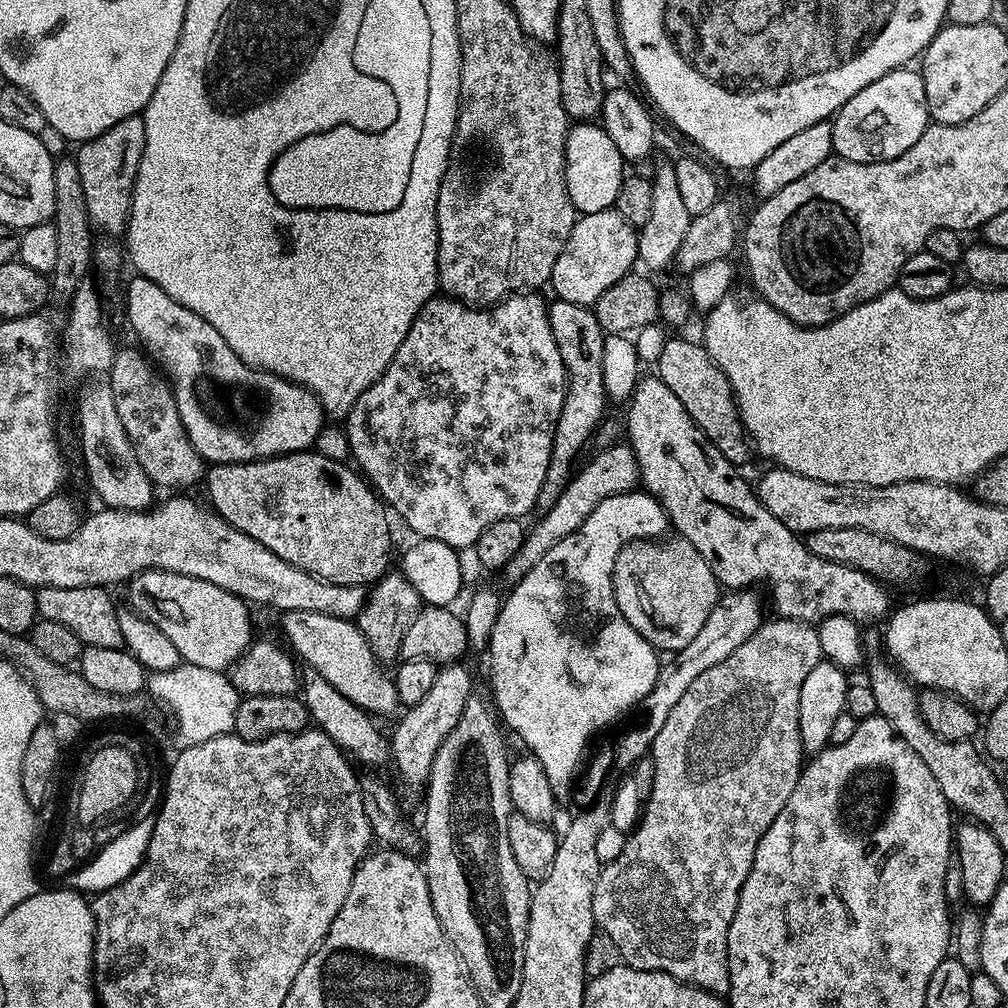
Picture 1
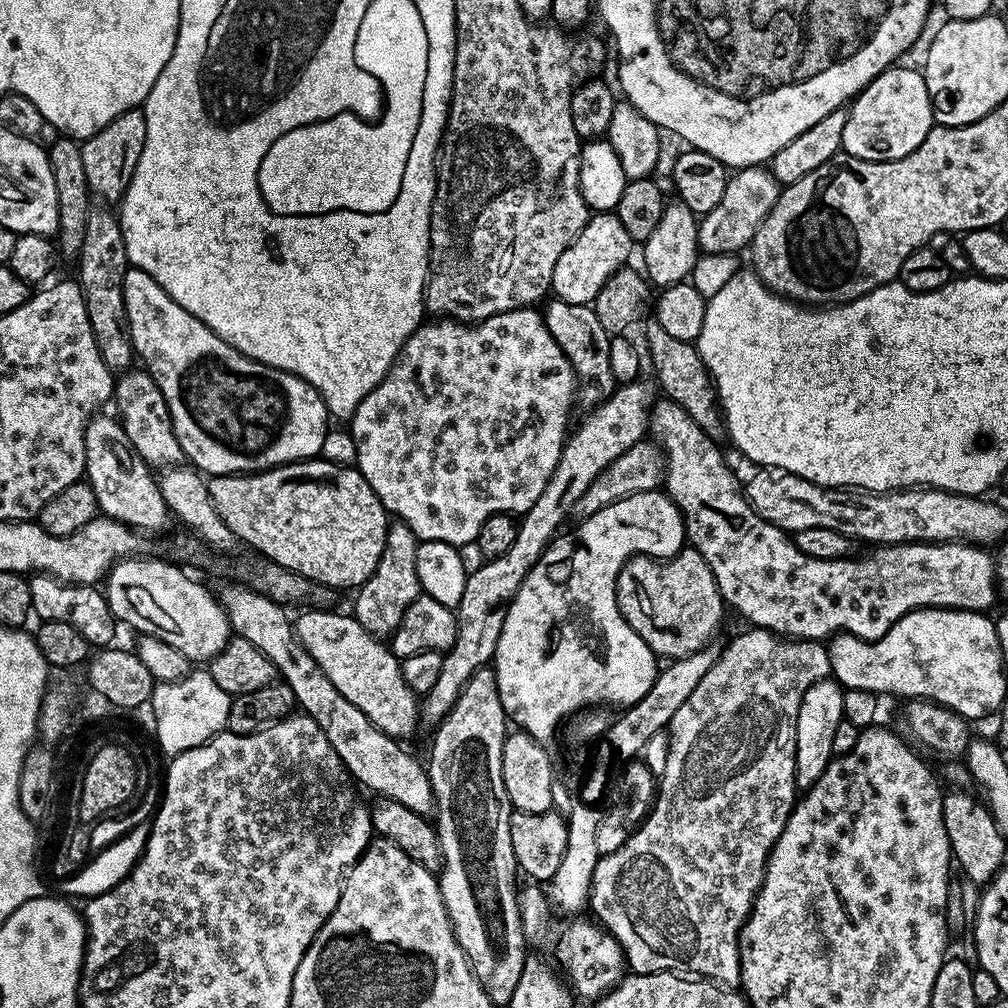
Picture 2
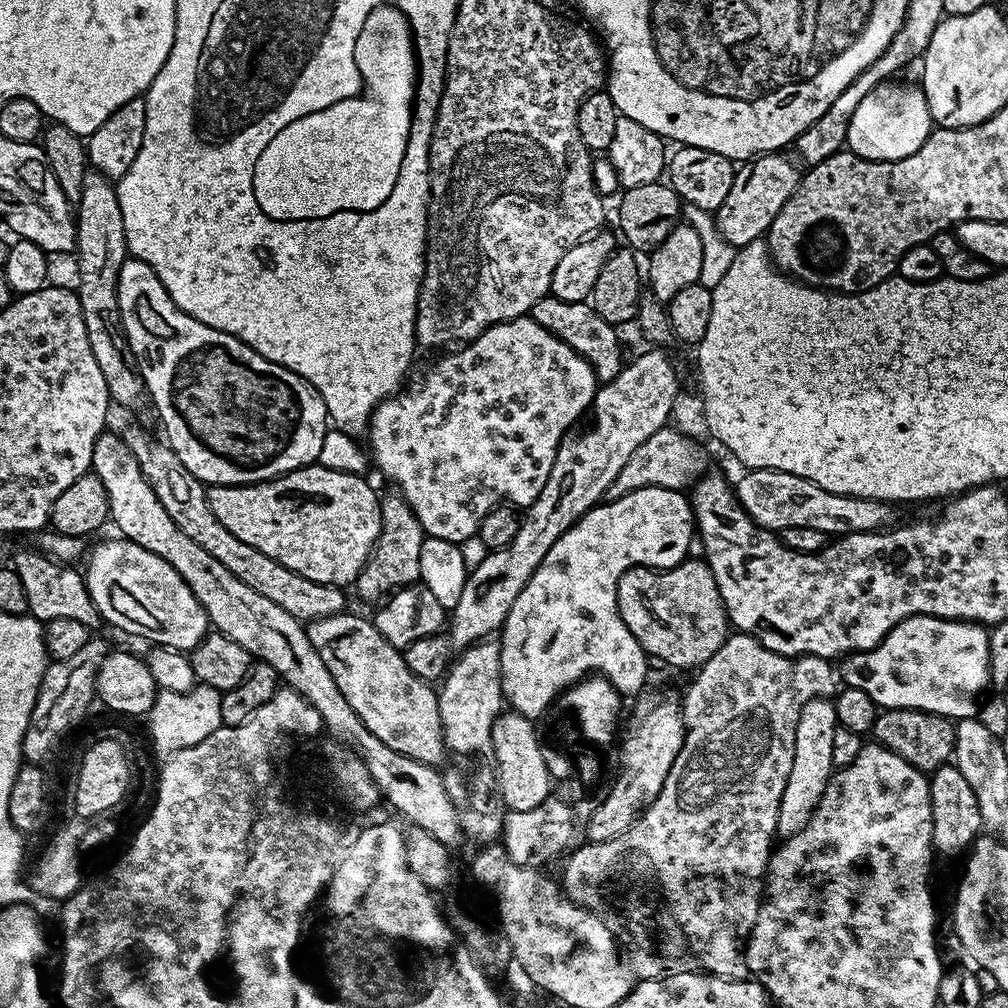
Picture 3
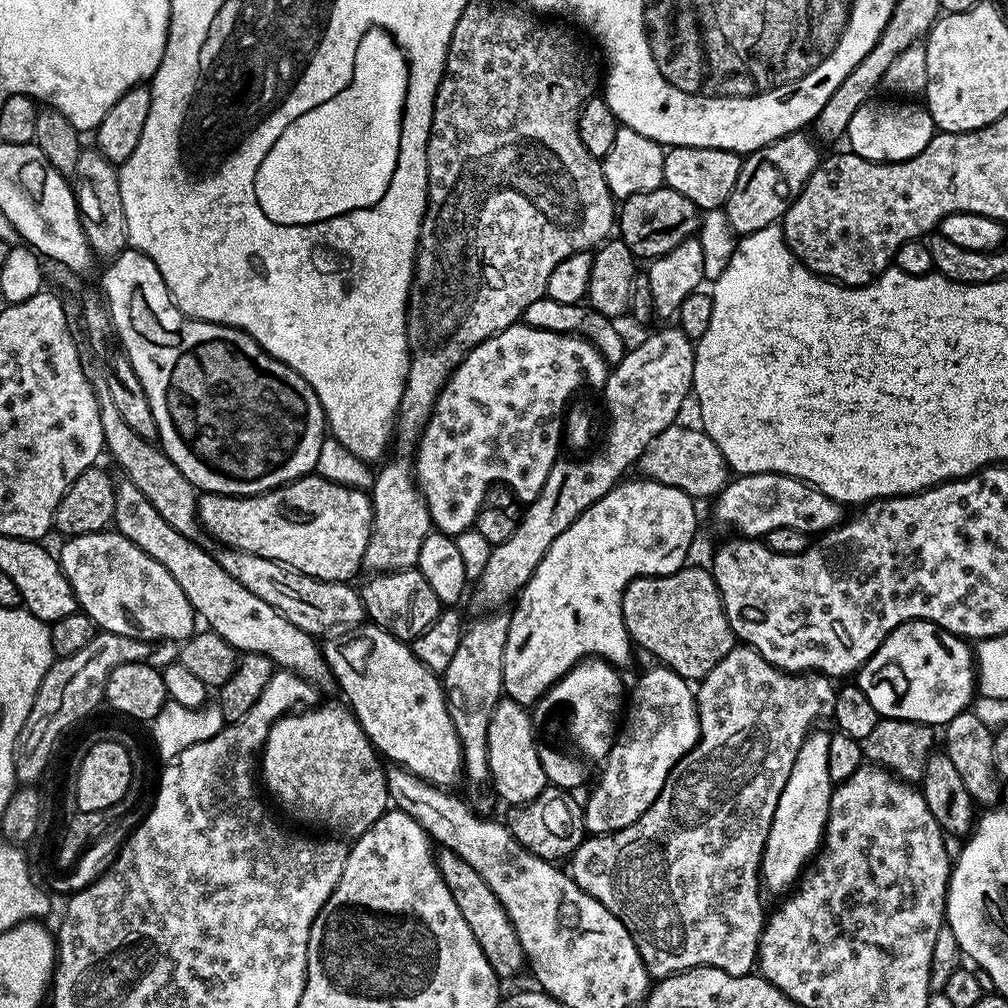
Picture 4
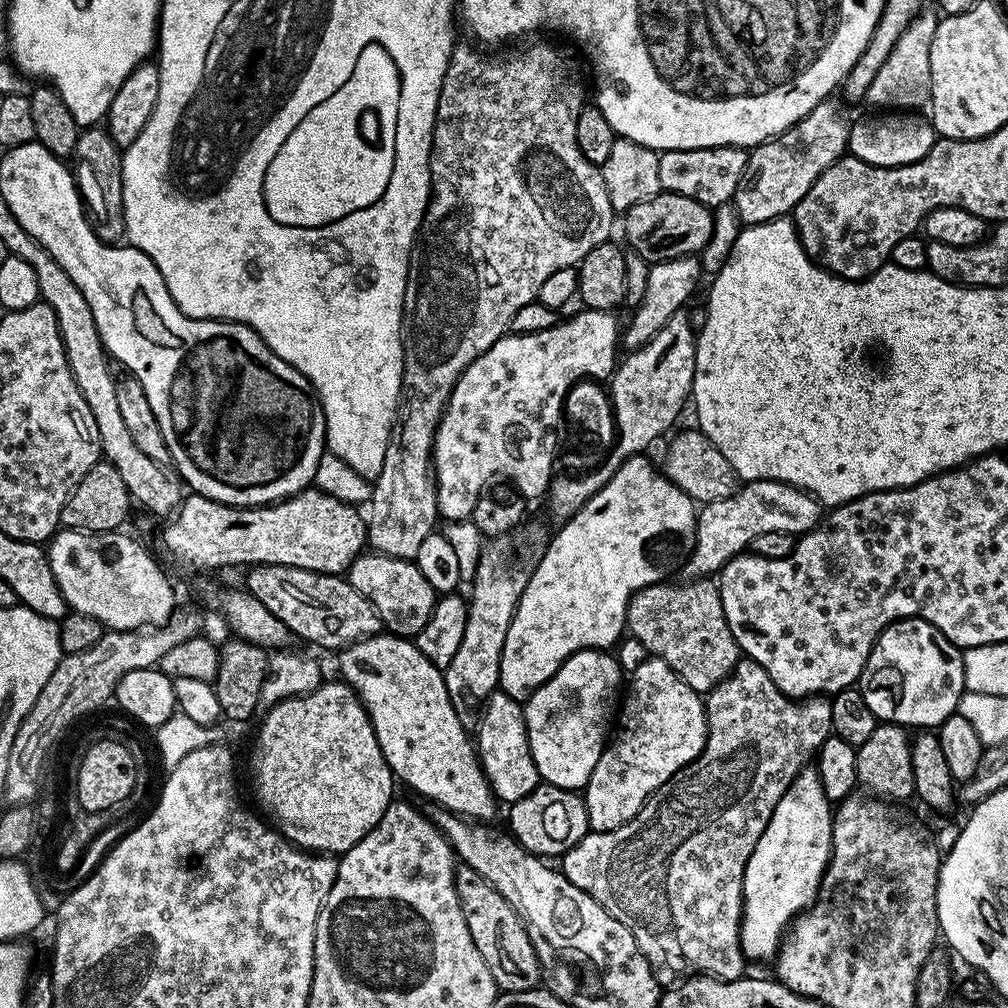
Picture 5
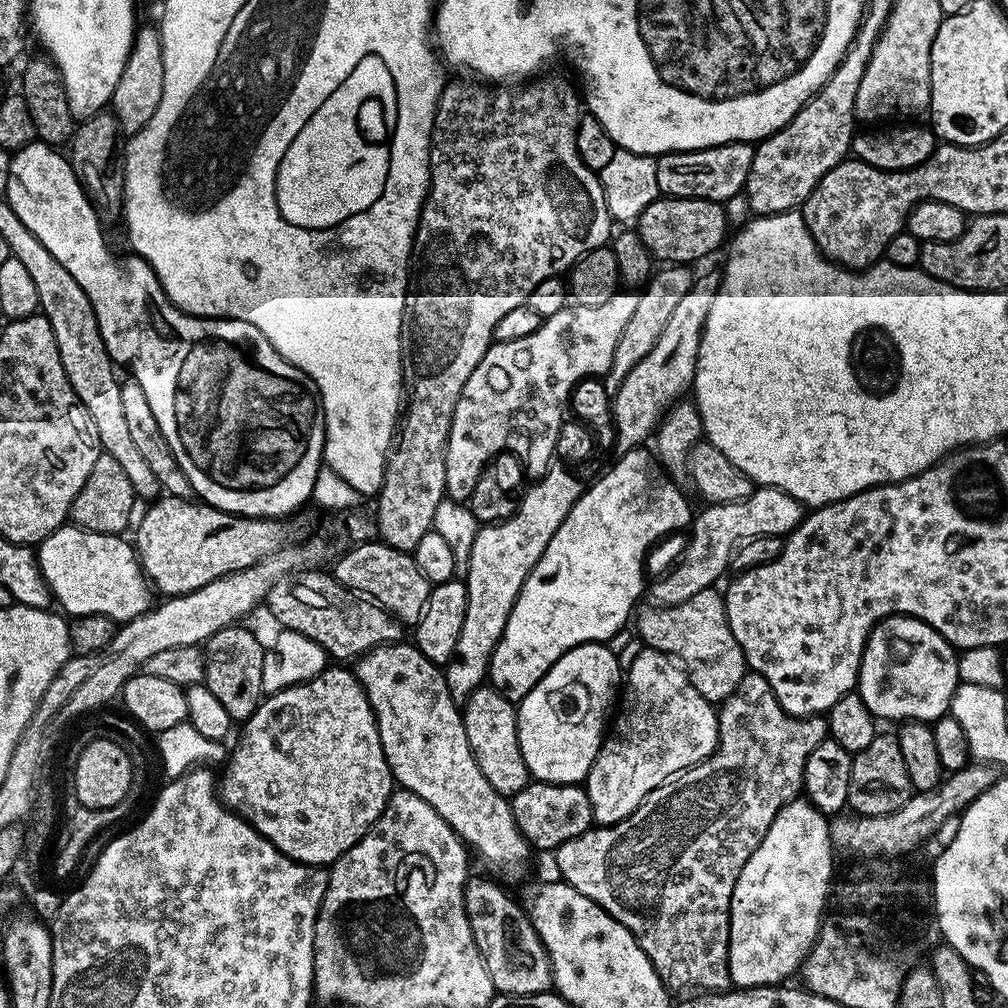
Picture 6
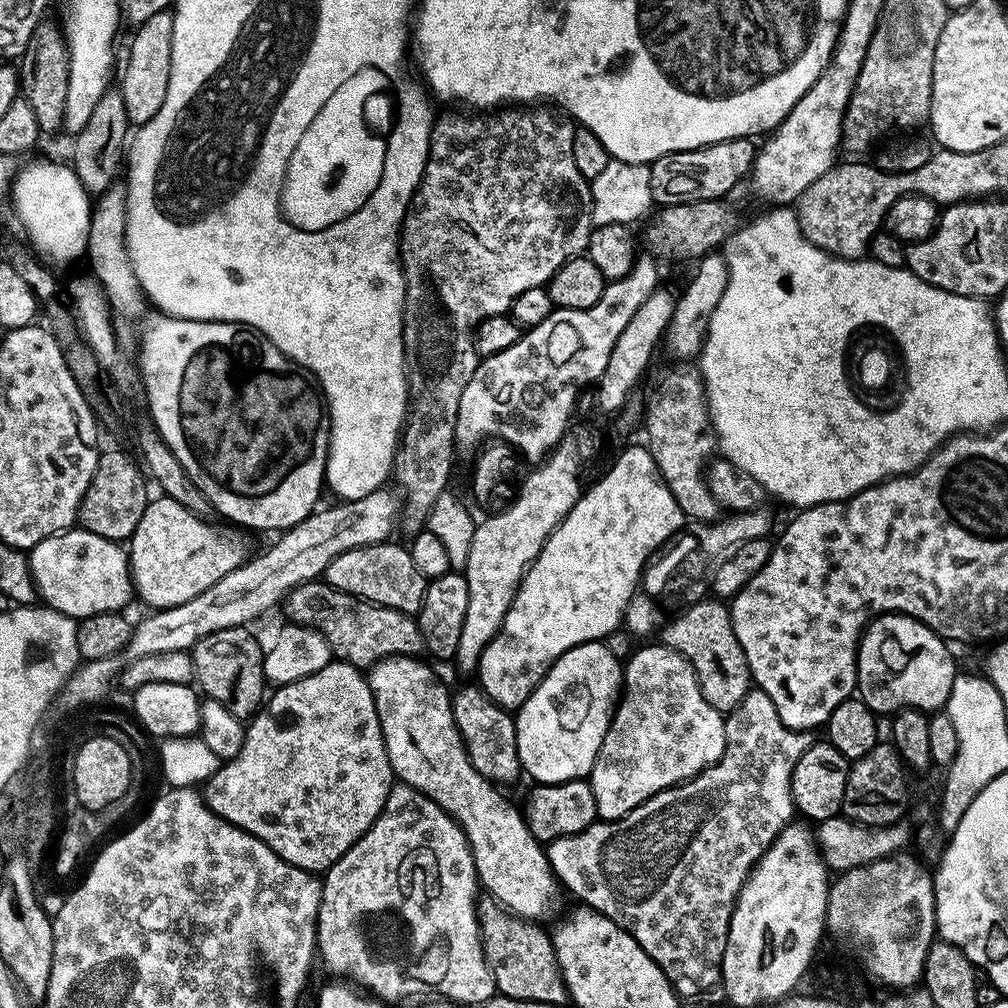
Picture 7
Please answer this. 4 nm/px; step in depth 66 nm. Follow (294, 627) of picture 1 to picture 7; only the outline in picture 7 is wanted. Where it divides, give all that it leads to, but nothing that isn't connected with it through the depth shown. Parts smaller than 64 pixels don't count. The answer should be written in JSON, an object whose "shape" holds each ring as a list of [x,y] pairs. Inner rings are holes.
{"shape":[[[391,656],[385,660],[377,660],[367,669],[366,675],[374,694],[393,777],[399,783],[408,784],[424,796],[430,797],[460,825],[472,851],[479,887],[487,895],[494,897],[515,916],[521,916],[529,922],[544,922],[556,908],[556,888],[558,889],[558,881],[552,873],[545,845],[534,838],[521,809],[512,808],[511,802],[500,793],[503,791],[493,781],[487,780],[474,770],[464,748],[464,740],[454,722],[450,688],[436,677],[436,672],[430,665],[423,664],[416,656]]]}

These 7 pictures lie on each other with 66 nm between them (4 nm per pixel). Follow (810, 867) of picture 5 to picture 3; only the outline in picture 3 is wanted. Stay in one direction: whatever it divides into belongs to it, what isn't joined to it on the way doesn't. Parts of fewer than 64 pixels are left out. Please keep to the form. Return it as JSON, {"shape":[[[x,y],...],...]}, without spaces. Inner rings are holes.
{"shape":[[[817,698],[802,706],[798,730],[794,734],[794,766],[790,770],[790,778],[786,778],[786,790],[782,792],[782,806],[778,816],[778,832],[781,837],[796,836],[808,825],[812,811],[816,809],[826,790],[828,779],[834,771],[832,751],[836,727],[836,705],[831,699]]]}

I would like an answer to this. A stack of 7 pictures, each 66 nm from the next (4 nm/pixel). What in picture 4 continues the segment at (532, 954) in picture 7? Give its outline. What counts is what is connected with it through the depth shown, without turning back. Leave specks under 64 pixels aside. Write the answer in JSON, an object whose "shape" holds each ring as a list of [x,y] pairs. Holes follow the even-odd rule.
{"shape":[[[448,848],[439,849],[436,865],[440,867],[440,873],[454,898],[454,903],[458,905],[458,910],[462,910],[462,918],[466,918],[466,926],[470,926],[478,946],[482,946],[482,954],[486,954],[494,974],[501,981],[507,982],[511,976],[518,975],[522,970],[525,971],[526,957],[518,942],[518,934],[502,902],[498,902],[494,890],[486,886],[482,874],[478,874],[478,870],[474,870],[474,866],[466,862],[466,858],[458,858],[458,854],[454,854]]]}

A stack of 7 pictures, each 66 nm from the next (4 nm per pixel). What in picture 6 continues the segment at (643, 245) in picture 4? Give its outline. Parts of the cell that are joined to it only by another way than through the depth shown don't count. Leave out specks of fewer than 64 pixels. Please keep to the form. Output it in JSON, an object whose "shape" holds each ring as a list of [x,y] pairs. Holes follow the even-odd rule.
{"shape":[[[661,195],[654,202],[650,202],[646,210],[642,210],[640,219],[635,221],[634,231],[640,235],[646,250],[657,261],[688,266],[693,263],[691,260],[700,260],[703,256],[718,251],[720,243],[722,248],[729,235],[730,225],[723,203]]]}

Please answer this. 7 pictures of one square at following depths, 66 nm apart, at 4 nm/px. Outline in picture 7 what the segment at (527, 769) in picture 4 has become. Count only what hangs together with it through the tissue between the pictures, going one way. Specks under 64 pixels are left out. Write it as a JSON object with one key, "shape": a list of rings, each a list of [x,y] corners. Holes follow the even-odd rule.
{"shape":[[[475,683],[468,684],[457,692],[455,689],[451,697],[454,722],[464,740],[464,748],[474,770],[500,786],[522,776],[513,713],[507,708],[498,707]]]}

